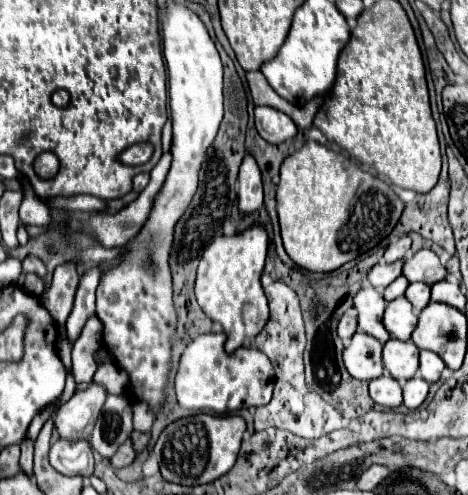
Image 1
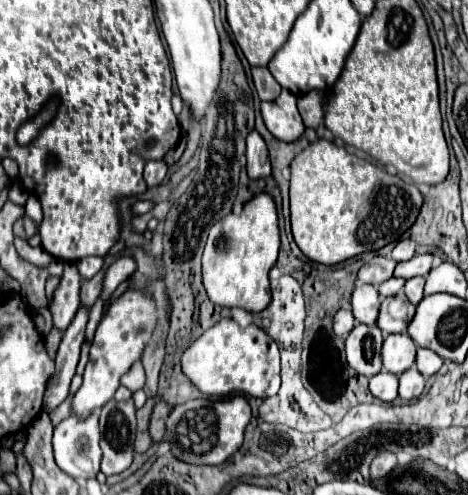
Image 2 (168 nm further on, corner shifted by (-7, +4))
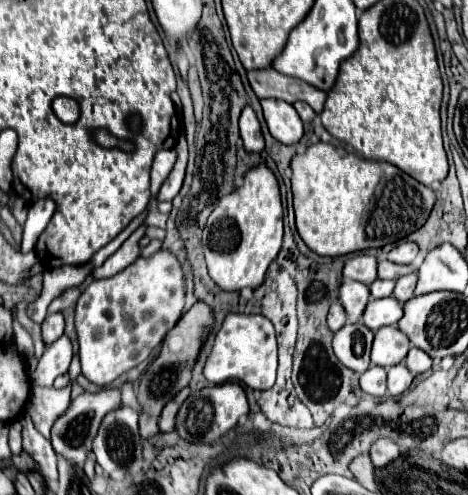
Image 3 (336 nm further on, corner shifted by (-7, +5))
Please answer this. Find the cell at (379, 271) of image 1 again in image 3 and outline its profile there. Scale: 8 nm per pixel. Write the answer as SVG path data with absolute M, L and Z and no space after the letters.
M355 255L353 259L349 259L343 267L343 277L345 279L355 279L361 281L365 285L371 285L375 281L375 269L377 267L377 259L371 255Z

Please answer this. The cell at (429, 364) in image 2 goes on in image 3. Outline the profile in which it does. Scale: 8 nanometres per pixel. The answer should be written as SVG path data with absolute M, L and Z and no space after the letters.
M411 347L407 357L405 357L405 365L407 369L413 373L413 375L421 375L425 371L431 369L431 357L425 355L425 351L417 349L417 347Z

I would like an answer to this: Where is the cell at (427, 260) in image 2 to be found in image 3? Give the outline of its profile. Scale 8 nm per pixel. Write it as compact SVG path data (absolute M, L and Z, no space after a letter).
M379 257L377 263L379 263L379 267L377 267L377 279L399 279L401 275L407 275L407 273L413 271L413 267L391 263L385 257Z

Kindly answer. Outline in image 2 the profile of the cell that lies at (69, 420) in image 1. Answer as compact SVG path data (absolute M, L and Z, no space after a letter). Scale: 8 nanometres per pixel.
M125 290L107 310L103 320L95 330L95 338L89 352L89 364L83 374L83 384L71 400L71 414L85 420L91 412L99 412L119 388L119 378L131 368L135 360L141 358L141 352L151 336L155 326L155 302L143 294L143 290Z

